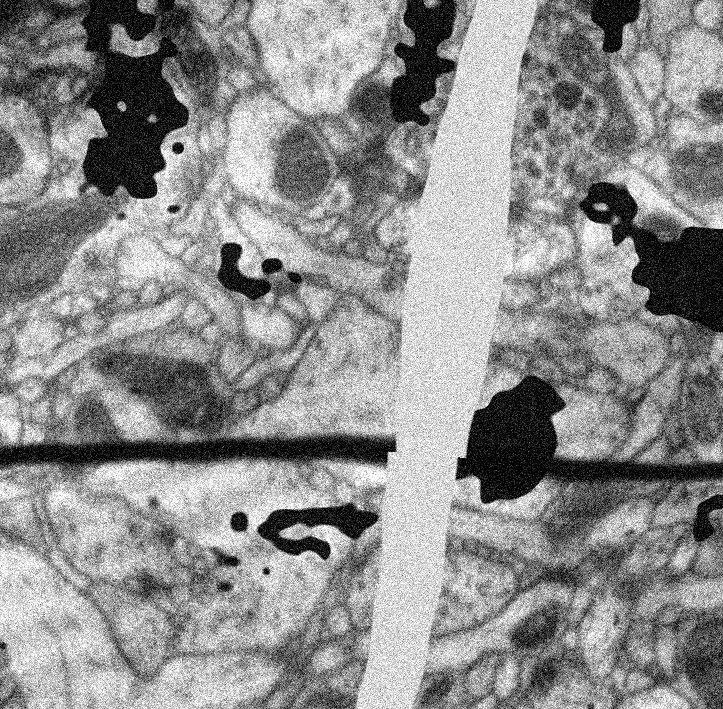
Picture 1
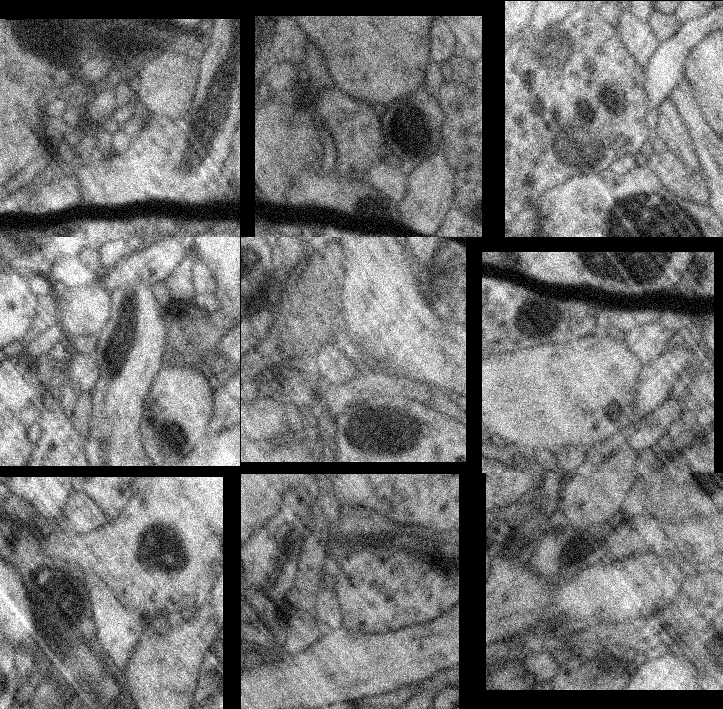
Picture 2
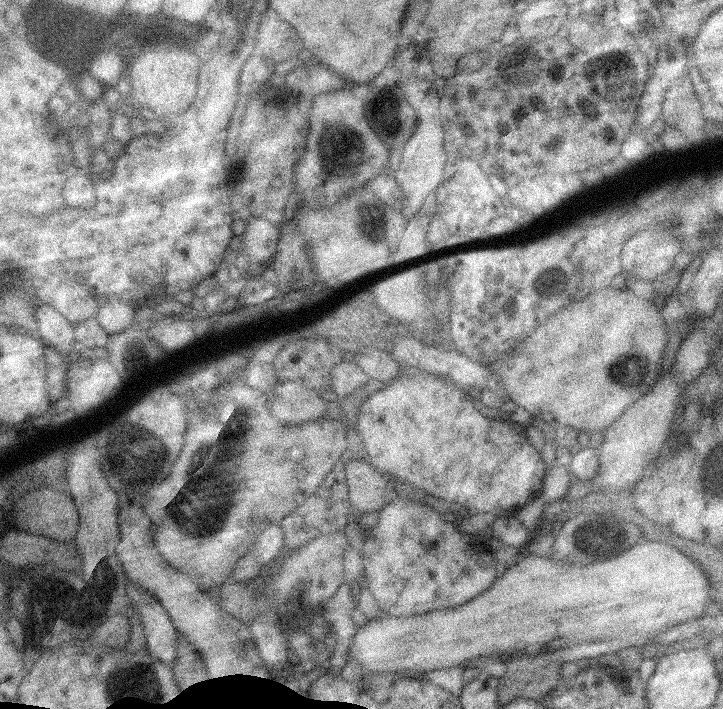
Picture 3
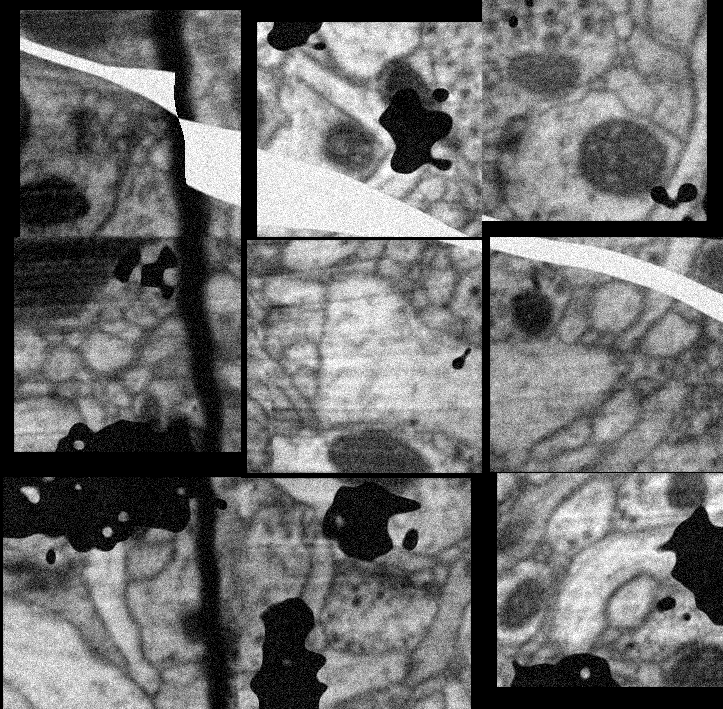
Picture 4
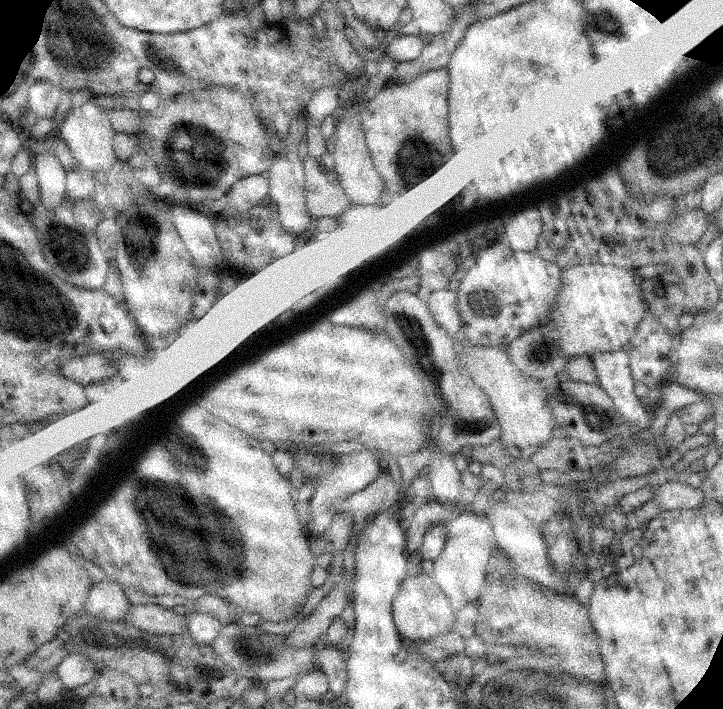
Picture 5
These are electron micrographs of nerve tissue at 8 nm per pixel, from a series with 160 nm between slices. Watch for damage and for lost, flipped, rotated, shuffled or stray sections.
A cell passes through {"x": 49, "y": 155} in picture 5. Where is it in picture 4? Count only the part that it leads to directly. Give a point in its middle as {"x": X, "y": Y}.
{"x": 105, "y": 560}

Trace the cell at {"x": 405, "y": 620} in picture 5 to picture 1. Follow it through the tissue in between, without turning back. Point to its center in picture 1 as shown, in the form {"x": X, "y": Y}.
{"x": 624, "y": 524}

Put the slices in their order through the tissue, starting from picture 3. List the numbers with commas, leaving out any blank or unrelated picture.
3, 2, 4, 1, 5

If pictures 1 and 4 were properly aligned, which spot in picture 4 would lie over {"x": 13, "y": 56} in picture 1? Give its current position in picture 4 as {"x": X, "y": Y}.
{"x": 109, "y": 90}

